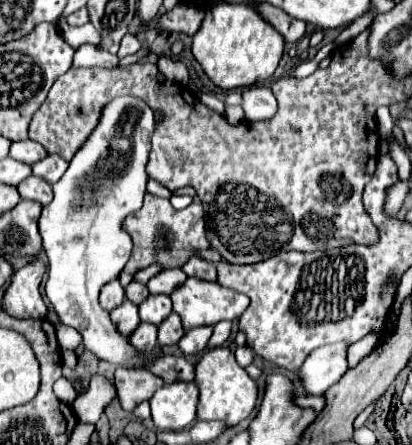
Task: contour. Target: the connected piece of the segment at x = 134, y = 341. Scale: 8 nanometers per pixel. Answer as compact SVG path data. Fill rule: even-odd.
M139 323L139 327L129 335L129 343L137 351L151 351L157 345L157 327L153 323Z

